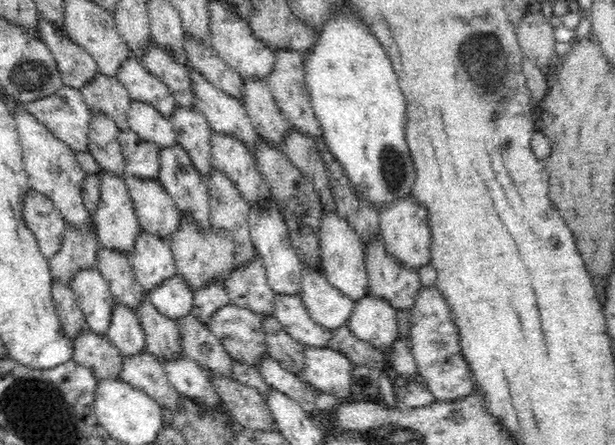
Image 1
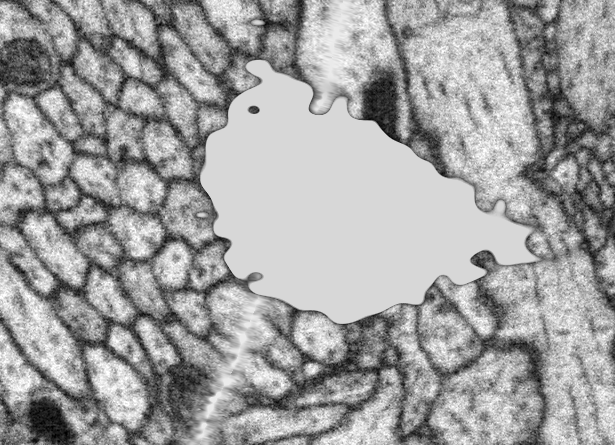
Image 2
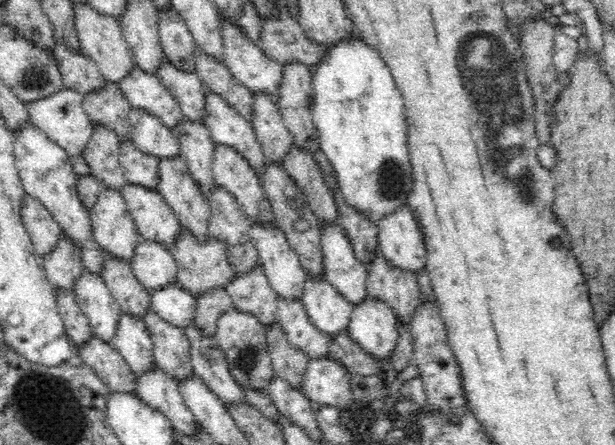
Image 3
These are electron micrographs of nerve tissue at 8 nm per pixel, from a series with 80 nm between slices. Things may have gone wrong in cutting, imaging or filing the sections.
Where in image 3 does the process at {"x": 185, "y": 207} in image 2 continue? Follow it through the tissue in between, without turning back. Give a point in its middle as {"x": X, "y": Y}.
{"x": 204, "y": 266}

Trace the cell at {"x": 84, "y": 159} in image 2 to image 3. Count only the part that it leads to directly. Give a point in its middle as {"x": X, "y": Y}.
{"x": 112, "y": 227}

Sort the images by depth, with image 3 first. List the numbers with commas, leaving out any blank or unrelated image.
3, 1, 2

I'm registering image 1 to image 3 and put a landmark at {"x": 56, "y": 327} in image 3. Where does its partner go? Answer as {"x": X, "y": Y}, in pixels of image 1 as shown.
{"x": 54, "y": 332}

